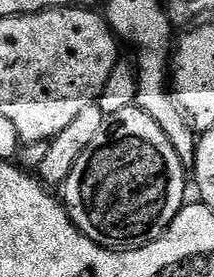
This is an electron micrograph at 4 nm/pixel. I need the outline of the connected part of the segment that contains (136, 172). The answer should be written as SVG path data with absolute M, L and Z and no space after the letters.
M137 107L125 109L109 117L102 133L77 159L77 167L69 171L69 179L61 187L61 200L67 207L71 222L93 243L106 249L140 249L161 239L182 211L189 189L189 173L181 163L169 135L157 127L153 115L145 115Z

